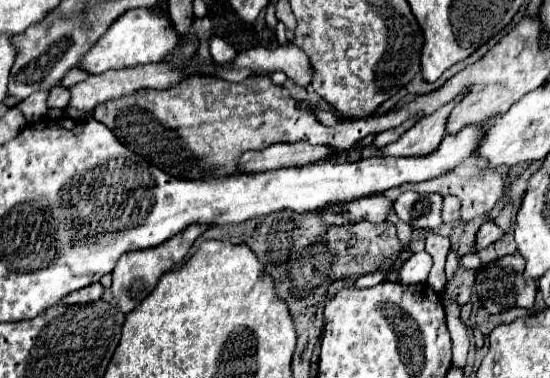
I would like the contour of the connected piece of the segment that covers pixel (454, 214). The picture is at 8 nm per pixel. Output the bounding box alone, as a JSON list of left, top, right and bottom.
[442,197,460,223]

